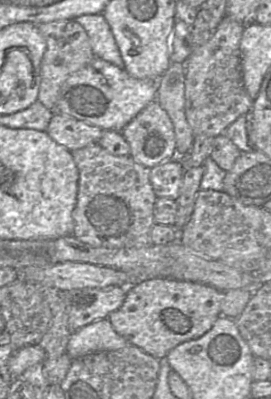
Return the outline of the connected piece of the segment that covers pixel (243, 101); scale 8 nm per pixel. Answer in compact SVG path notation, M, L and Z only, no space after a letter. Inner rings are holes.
M224 16L214 35L203 45L195 47L184 65L185 115L195 136L221 135L238 117L249 112L253 99L247 93L241 66L240 41L244 26Z

